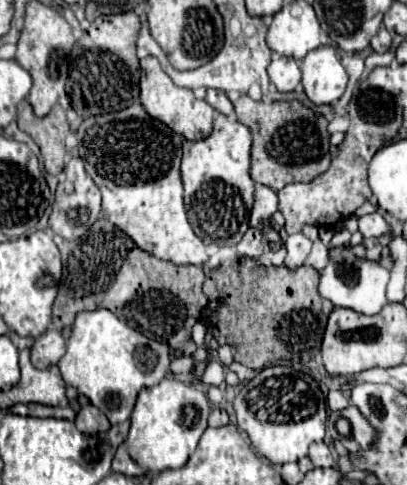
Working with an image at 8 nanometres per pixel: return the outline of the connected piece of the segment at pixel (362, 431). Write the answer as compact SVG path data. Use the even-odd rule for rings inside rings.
M349 405L347 409L343 411L337 411L337 413L331 413L329 421L327 421L327 433L333 437L333 439L339 439L343 443L343 447L353 455L353 453L359 453L359 451L367 451L375 445L375 439L377 439L377 431L375 427L371 427L371 423L367 423L367 417L353 405ZM339 417L345 417L349 419L351 427L353 427L353 433L351 437L341 437L335 429L335 421Z

